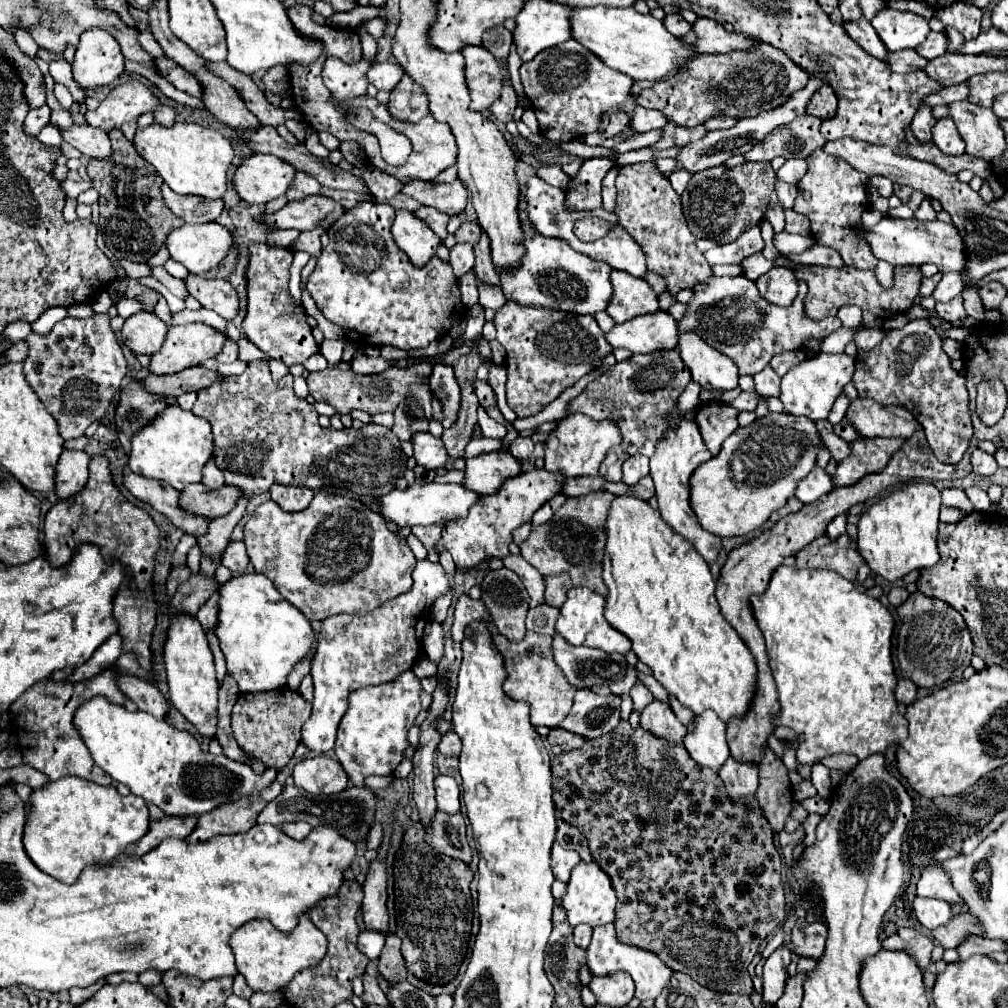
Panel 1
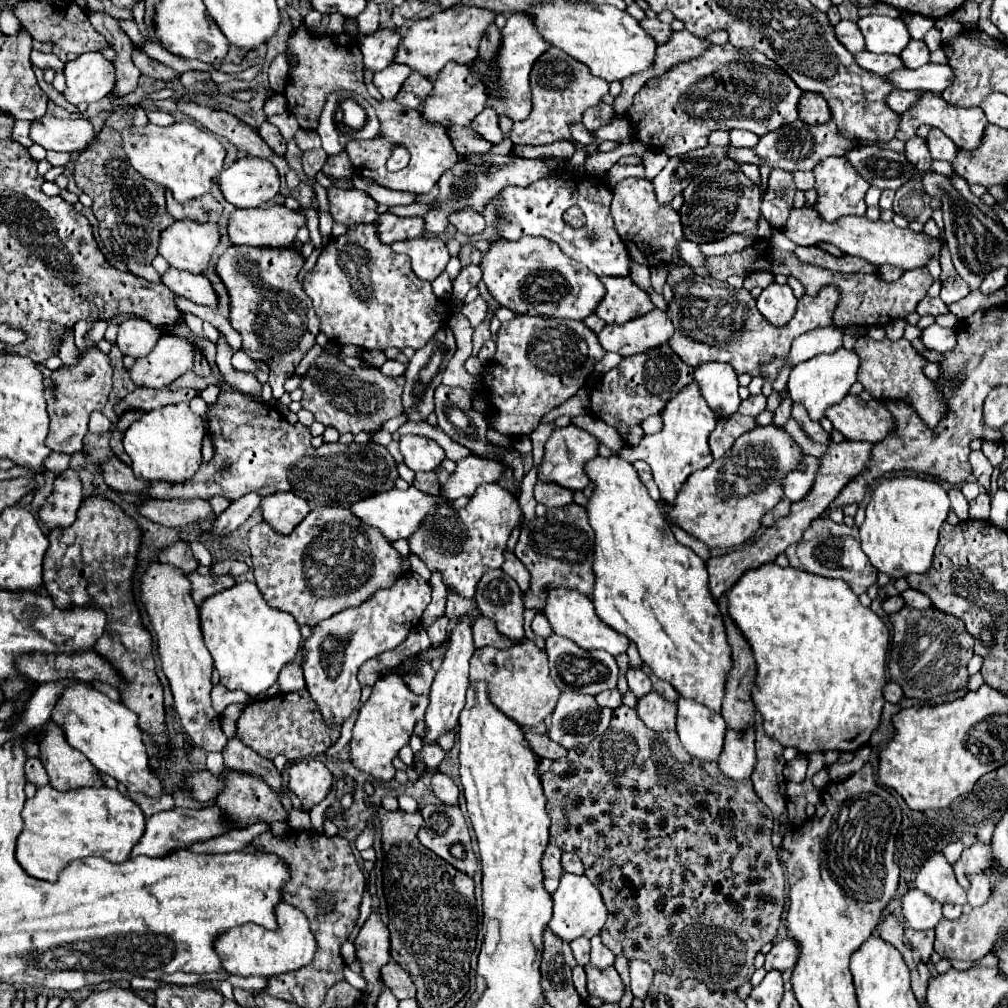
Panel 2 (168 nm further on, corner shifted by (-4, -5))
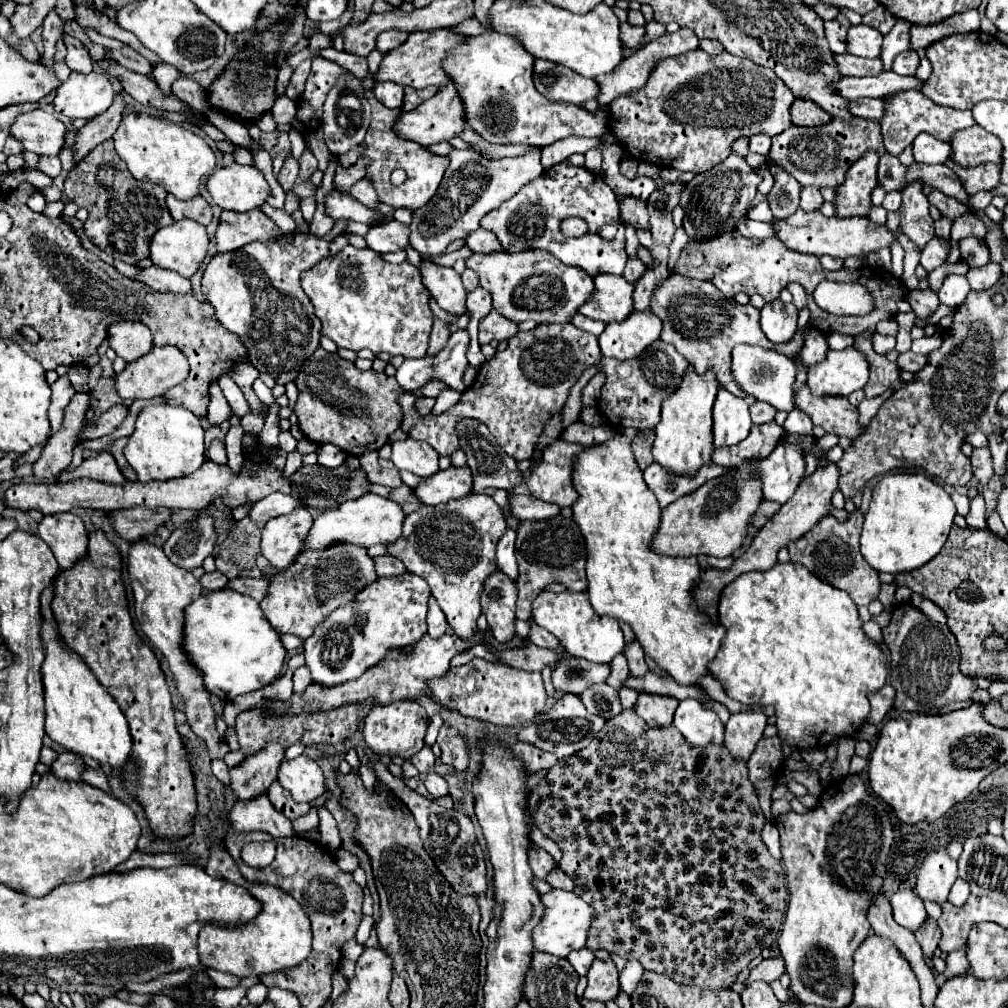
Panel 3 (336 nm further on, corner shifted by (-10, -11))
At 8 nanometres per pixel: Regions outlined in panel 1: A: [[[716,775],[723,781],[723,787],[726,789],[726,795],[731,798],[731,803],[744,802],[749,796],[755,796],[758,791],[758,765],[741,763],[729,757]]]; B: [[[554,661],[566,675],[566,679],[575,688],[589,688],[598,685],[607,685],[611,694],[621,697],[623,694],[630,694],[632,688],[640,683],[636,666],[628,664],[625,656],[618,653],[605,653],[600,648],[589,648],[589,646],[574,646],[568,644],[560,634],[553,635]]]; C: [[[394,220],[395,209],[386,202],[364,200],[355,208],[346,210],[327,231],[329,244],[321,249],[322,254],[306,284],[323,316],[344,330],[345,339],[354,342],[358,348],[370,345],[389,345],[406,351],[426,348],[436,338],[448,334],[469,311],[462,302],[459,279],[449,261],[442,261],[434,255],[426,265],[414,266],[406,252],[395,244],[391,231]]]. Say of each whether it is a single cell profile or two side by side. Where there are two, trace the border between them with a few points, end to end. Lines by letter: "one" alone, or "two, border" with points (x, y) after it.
A: one
B: one
C: one

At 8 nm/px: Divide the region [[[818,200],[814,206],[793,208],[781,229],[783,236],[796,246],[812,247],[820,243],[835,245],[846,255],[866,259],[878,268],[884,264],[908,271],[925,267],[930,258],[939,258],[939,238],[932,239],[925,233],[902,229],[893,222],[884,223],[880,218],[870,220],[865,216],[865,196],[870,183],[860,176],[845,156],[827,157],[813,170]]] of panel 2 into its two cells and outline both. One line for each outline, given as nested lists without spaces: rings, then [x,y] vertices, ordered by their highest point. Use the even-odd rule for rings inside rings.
[[[827,157],[816,165],[813,172],[815,190],[818,193],[818,200],[813,207],[826,222],[836,221],[845,215],[865,216],[867,210],[865,196],[870,189],[870,183],[860,176],[847,157]]]
[[[812,206],[793,208],[781,229],[783,236],[796,246],[812,247],[820,243],[835,245],[846,255],[866,259],[878,268],[884,264],[908,271],[925,267],[930,258],[939,258],[939,238],[932,239],[925,233],[902,229],[893,222],[884,223],[880,218],[870,220],[866,216],[845,215],[836,221],[826,222]]]

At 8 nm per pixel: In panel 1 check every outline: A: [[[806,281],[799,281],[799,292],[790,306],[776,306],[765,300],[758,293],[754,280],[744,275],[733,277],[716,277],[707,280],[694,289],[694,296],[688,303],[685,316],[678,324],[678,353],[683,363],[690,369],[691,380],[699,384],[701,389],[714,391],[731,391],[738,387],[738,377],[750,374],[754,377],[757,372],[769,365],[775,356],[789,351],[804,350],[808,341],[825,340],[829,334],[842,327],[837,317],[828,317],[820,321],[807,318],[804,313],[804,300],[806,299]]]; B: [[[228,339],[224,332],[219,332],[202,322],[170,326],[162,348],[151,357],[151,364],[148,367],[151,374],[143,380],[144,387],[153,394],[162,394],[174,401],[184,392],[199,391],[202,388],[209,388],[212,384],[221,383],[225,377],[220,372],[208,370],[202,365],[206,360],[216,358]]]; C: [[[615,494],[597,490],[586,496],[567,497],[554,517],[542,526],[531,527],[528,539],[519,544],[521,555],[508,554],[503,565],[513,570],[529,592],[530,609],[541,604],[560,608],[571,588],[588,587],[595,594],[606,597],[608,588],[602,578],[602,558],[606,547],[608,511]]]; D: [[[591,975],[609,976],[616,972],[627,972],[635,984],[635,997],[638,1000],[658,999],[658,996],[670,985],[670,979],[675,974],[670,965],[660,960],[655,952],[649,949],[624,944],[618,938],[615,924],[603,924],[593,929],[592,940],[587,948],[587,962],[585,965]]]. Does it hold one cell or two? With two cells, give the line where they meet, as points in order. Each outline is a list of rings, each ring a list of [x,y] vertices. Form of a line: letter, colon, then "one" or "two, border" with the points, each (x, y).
A: two, border (679, 332), (685, 328), (693, 329), (705, 341), (726, 355), (737, 367), (739, 375)
B: two, border (201, 365), (185, 367), (179, 371), (167, 374), (151, 373)
C: two, border (521, 554), (543, 579), (546, 603)
D: one

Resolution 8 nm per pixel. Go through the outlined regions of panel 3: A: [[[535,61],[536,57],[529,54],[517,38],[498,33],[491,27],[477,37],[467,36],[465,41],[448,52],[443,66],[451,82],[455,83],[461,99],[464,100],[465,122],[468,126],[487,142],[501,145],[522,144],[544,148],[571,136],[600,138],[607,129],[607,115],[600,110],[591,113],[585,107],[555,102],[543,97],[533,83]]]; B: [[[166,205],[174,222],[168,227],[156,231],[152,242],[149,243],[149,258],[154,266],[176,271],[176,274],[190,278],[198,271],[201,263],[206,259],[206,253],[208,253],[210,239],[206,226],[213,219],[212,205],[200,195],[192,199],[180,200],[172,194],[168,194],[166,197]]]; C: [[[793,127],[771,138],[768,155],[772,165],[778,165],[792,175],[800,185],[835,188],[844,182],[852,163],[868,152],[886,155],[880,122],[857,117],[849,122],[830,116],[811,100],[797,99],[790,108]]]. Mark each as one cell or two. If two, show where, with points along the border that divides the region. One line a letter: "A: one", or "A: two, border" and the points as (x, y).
A: one
B: two, border (174, 221), (182, 218), (192, 218), (205, 226)
C: two, border (832, 117), (826, 124), (816, 126), (793, 125)

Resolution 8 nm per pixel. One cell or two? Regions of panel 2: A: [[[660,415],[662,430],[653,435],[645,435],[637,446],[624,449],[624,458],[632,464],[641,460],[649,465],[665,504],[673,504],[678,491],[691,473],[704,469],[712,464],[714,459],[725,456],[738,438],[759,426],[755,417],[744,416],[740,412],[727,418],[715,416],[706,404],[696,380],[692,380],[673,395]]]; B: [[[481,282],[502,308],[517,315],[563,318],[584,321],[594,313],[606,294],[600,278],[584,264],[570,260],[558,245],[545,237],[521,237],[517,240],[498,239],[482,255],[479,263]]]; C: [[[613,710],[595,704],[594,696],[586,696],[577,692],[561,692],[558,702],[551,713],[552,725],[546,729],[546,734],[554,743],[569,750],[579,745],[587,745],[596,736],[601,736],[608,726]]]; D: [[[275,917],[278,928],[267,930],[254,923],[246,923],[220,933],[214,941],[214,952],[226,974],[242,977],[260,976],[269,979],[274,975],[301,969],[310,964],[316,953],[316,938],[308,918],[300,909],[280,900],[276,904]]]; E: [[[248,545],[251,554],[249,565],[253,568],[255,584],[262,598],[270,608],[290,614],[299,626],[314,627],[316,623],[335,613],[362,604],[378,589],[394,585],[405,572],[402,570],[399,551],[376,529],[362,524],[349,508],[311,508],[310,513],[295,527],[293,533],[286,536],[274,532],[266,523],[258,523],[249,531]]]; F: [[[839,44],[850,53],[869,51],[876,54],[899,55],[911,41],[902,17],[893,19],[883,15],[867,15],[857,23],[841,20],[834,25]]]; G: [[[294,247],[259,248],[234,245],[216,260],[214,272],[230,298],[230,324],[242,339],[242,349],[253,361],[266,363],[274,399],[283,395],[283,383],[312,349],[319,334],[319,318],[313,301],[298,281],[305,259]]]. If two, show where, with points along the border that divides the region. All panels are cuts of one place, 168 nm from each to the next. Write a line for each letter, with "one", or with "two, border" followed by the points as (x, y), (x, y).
A: two, border (718, 417), (708, 437), (708, 446), (714, 458)
B: one
C: one
D: one
E: one
F: two, border (856, 23), (855, 25), (862, 36), (862, 46), (865, 49)
G: one

